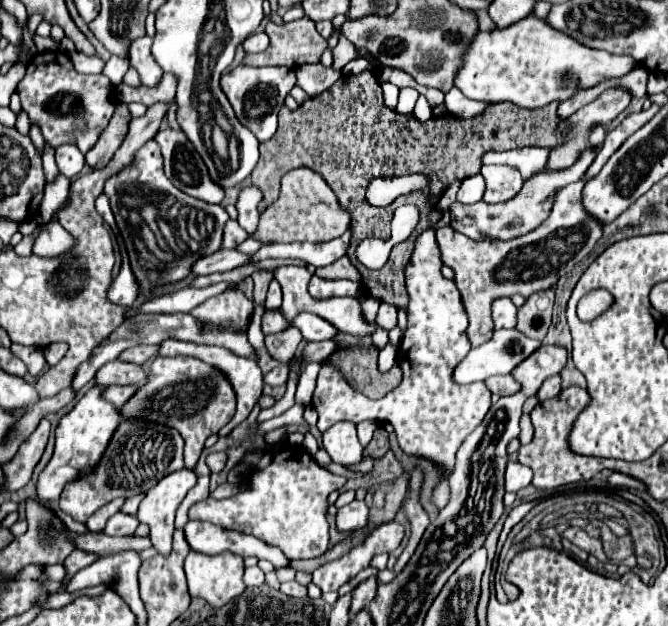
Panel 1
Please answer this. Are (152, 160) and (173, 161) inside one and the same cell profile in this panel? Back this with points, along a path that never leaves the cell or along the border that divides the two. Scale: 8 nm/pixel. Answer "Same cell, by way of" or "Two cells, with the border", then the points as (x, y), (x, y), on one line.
Two cells, with the border (153, 140), (156, 140), (161, 149), (164, 173), (174, 184), (174, 187), (177, 187), (190, 197), (195, 197), (206, 203), (222, 204), (225, 208)

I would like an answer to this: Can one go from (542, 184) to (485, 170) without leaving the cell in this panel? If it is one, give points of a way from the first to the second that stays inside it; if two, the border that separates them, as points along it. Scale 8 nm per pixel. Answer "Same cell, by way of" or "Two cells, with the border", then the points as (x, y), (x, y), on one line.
Two cells, with the border (482, 200), (487, 204), (505, 203), (517, 197), (517, 194), (524, 186), (525, 180)

